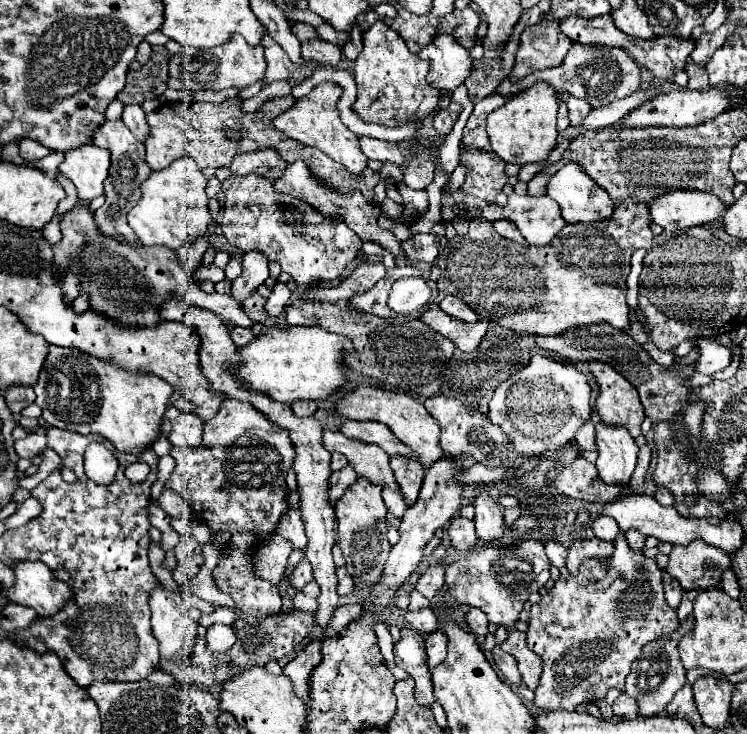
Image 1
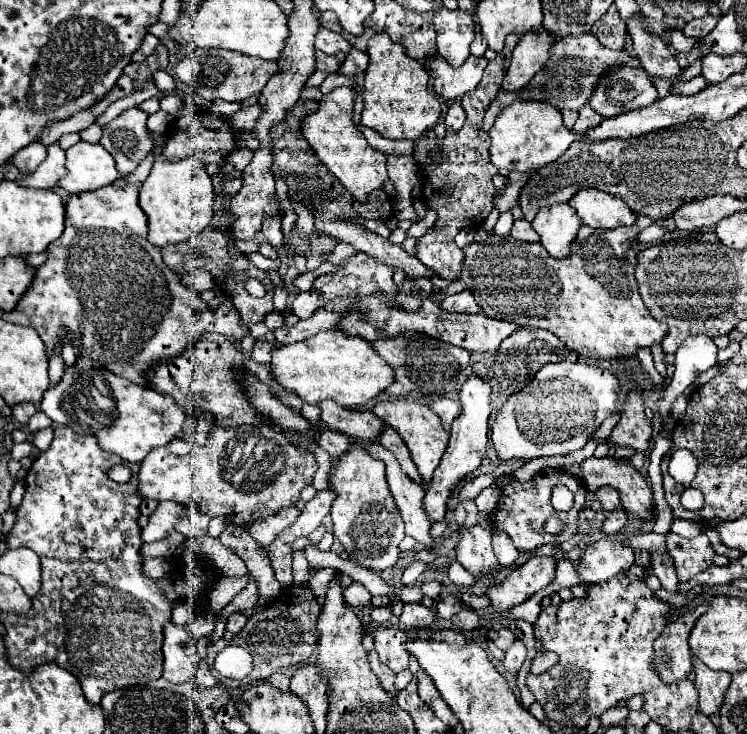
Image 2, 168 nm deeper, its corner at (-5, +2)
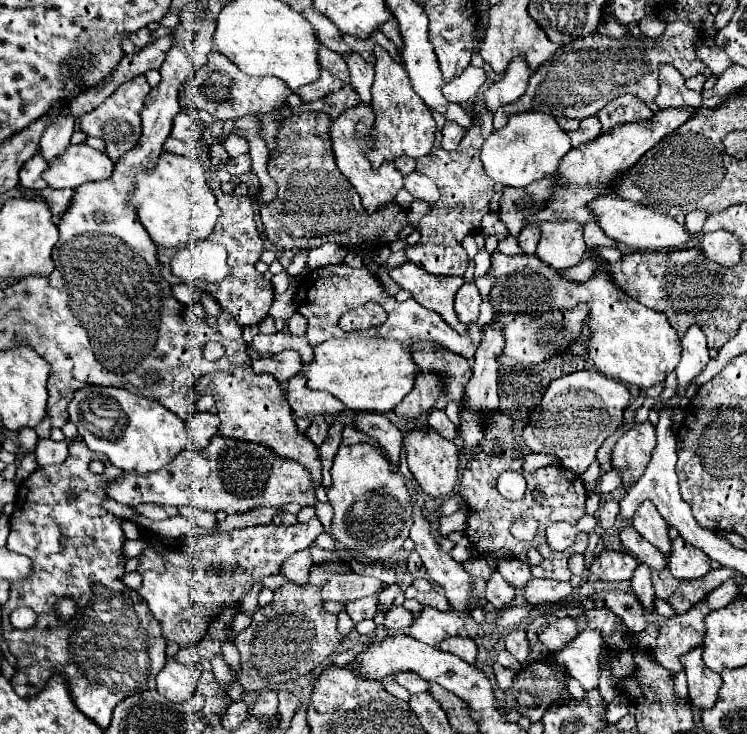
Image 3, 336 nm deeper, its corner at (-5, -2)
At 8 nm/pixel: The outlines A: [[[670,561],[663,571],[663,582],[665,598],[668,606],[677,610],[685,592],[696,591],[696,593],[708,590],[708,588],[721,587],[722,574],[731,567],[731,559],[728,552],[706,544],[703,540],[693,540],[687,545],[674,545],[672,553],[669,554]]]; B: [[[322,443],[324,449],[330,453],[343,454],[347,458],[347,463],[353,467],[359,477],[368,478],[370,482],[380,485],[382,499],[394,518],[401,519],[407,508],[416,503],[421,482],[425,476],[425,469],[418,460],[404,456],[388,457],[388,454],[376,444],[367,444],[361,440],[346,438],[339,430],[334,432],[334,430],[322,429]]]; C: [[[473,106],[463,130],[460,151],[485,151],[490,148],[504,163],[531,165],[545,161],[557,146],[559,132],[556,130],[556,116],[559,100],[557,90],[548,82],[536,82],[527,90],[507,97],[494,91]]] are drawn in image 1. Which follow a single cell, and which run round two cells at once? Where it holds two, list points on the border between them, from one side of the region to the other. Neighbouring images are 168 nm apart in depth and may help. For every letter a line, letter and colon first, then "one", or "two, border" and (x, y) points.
A: two, border (664, 571), (667, 571), (685, 591)
B: two, border (390, 457), (389, 465), (391, 472), (405, 503), (409, 506)
C: two, border (511, 96), (486, 118), (485, 130), (489, 147)

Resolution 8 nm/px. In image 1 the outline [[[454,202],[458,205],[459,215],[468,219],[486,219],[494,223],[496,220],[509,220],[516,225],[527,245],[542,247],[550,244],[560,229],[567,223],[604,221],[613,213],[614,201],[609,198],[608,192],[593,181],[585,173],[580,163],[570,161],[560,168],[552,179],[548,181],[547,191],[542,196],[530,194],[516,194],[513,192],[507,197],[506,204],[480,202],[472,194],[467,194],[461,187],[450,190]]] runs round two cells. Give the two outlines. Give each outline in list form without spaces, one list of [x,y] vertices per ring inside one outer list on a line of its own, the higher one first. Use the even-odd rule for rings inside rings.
[[[575,161],[568,162],[552,176],[552,179],[548,181],[545,195],[556,201],[560,207],[561,216],[567,223],[604,221],[613,213],[614,201],[609,198],[608,192],[598,186],[593,178],[585,173],[580,163]]]
[[[461,187],[450,190],[450,193],[454,202],[458,205],[459,215],[468,219],[486,219],[491,223],[496,222],[496,220],[509,220],[509,222],[513,222],[516,225],[516,228],[524,236],[527,245],[542,247],[550,244],[550,241],[555,238],[560,229],[567,224],[561,216],[560,207],[548,195],[532,196],[513,192],[507,196],[508,202],[504,206],[500,206],[500,204],[496,203],[480,202],[474,195],[464,192]]]

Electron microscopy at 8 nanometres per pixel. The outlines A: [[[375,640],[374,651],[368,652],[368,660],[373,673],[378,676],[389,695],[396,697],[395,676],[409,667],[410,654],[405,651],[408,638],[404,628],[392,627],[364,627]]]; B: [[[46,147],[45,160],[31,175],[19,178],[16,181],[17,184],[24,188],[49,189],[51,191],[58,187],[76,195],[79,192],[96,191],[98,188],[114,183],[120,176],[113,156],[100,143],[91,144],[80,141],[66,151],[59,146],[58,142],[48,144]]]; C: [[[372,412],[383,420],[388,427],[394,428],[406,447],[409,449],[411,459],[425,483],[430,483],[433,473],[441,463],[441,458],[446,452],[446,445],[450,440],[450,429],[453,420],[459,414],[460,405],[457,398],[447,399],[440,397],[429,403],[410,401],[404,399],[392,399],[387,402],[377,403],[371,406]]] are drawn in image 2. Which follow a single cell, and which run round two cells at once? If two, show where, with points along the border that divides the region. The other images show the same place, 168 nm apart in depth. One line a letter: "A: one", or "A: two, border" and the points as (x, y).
A: two, border (374, 651), (383, 662), (395, 674)
B: two, border (66, 151), (64, 161), (66, 172), (57, 182), (58, 186)
C: two, border (429, 403), (429, 406), (438, 415), (442, 427), (449, 431)

